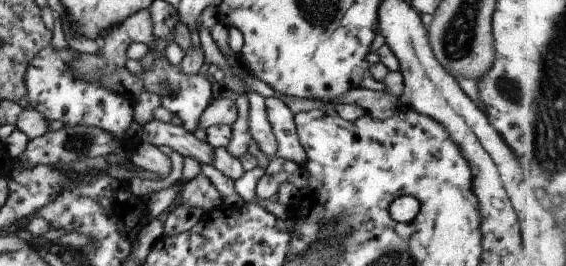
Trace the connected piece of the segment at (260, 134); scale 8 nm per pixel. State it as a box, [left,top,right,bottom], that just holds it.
[245,92,277,156]

